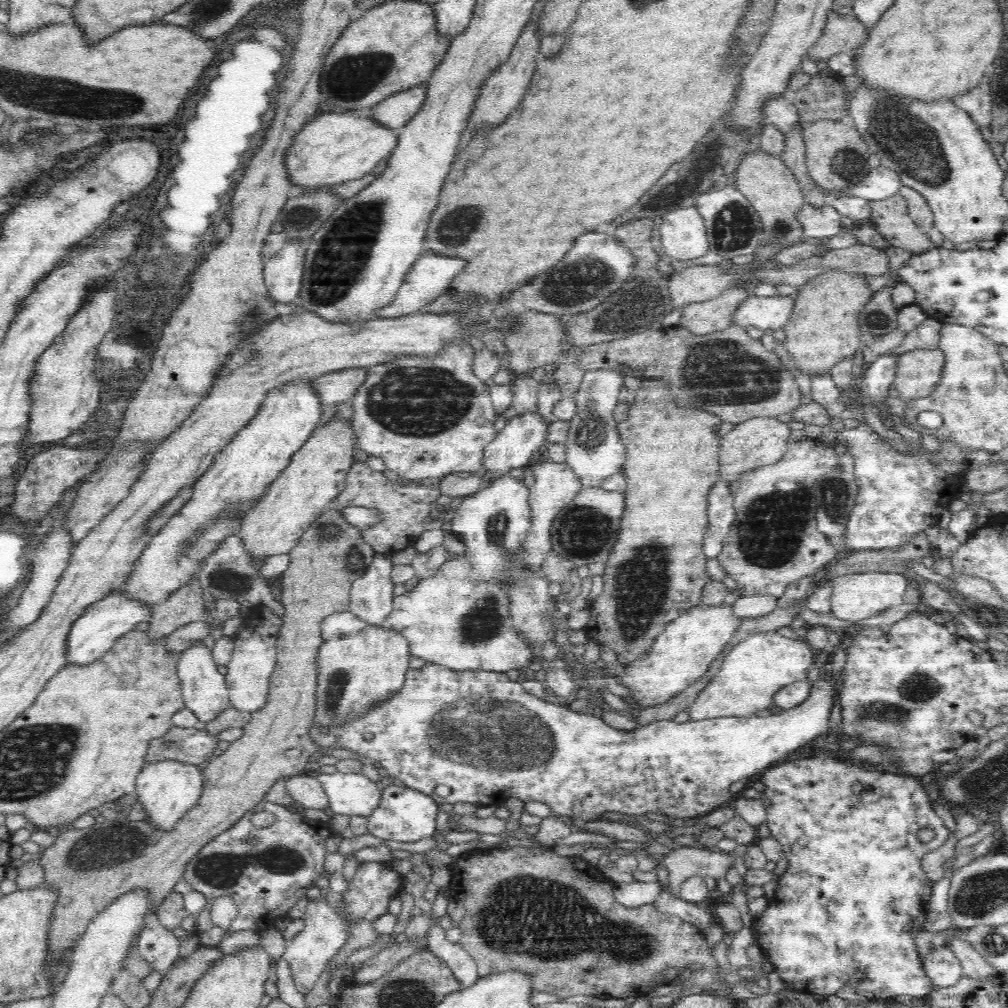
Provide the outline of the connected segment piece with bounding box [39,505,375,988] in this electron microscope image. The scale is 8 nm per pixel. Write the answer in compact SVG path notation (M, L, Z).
M333 505L326 506L324 508L324 514L320 514L320 518L316 518L314 522L310 526L308 526L308 530L304 530L304 534L298 542L296 542L296 546L290 550L290 564L288 564L288 570L284 572L281 581L281 592L278 604L284 608L284 614L278 617L278 620L281 623L280 632L277 636L277 648L275 651L275 669L272 672L270 686L268 688L268 700L266 702L266 706L261 708L260 710L256 710L256 712L251 713L251 721L244 725L242 728L242 738L240 740L236 740L236 742L230 743L228 748L223 749L223 751L218 752L215 756L213 756L204 766L203 766L203 781L204 788L201 792L201 798L198 800L198 803L187 813L184 814L184 817L176 824L174 831L168 833L168 831L158 831L158 829L154 829L152 827L152 823L148 823L148 821L140 820L140 821L129 821L128 811L122 810L119 813L119 818L113 823L110 823L108 820L105 822L96 822L90 828L84 828L84 830L66 830L66 832L62 832L62 834L58 834L56 840L49 848L44 850L43 855L39 858L39 862L44 870L45 880L42 884L42 888L56 888L58 889L58 898L56 898L56 904L54 908L54 912L52 912L52 918L50 918L50 930L48 930L49 938L49 957L46 960L46 965L48 965L48 975L50 975L50 981L52 981L52 985L54 988L57 988L58 984L60 984L66 973L69 969L69 962L71 961L72 954L74 952L74 947L76 946L76 942L80 940L80 936L86 930L88 923L94 918L99 912L102 912L108 905L111 904L115 898L118 898L121 894L126 894L127 892L136 890L136 889L146 889L148 891L148 897L150 897L150 906L148 906L148 914L152 914L154 916L155 908L171 893L174 886L178 883L181 878L183 878L183 874L186 870L186 866L191 862L191 860L200 853L200 850L213 840L218 834L225 832L228 828L232 828L242 816L245 816L256 804L263 802L264 794L280 780L280 778L286 779L292 776L300 775L300 772L304 771L305 765L309 759L309 757L315 757L315 753L319 750L319 747L310 736L308 736L308 732L310 731L310 726L313 724L314 713L316 710L316 689L317 689L317 656L319 652L320 646L325 642L321 635L321 624L322 621L327 617L335 613L342 613L349 611L349 596L351 591L351 586L354 584L355 580L358 580L364 572L365 569L368 568L372 564L372 559L374 558L375 552L374 549L362 538L361 529L356 528L348 524L344 520L344 517L341 515L341 508L335 508Z

